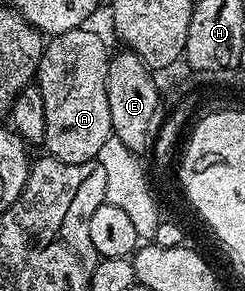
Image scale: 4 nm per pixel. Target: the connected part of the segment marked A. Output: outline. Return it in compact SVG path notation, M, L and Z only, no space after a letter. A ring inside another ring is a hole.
M82 26L50 37L35 77L46 107L44 151L68 165L96 159L103 144L113 136L106 92L111 54L104 40L95 31L87 29Z

